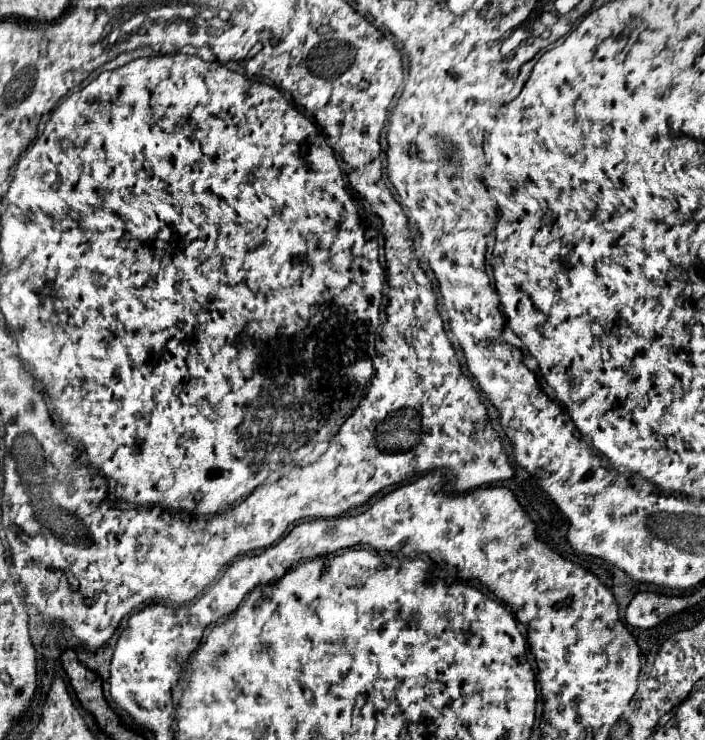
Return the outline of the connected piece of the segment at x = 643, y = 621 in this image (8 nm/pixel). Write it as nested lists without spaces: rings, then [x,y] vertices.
[[[647,590],[647,592],[639,592],[629,602],[625,620],[635,628],[653,628],[685,608],[687,608],[685,596],[667,596]]]

